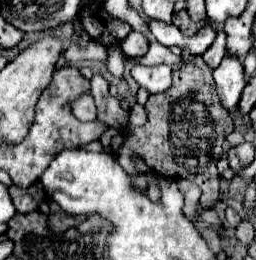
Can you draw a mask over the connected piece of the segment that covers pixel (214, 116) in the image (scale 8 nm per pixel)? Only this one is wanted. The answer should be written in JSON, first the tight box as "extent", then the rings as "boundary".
{"extent":[117,59,233,207],"boundary":[[[185,59],[183,67],[173,71],[173,85],[157,95],[147,99],[145,111],[149,121],[143,127],[125,129],[125,143],[117,151],[117,161],[121,167],[135,175],[131,155],[137,153],[155,175],[163,175],[169,179],[189,179],[201,187],[205,207],[213,207],[219,195],[219,173],[217,161],[223,153],[223,141],[233,131],[233,121],[219,105],[219,97],[215,91],[213,69],[207,67],[203,59]]]}

